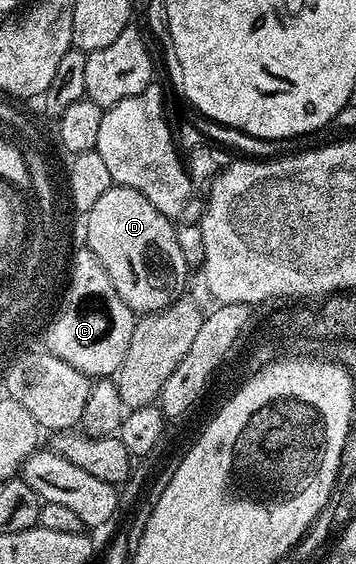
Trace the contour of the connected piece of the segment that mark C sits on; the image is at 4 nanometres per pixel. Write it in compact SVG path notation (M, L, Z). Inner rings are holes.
M88 249L74 252L78 265L71 277L74 289L68 310L50 333L49 348L53 355L68 361L76 369L91 377L110 377L118 370L128 353L136 322L135 312L116 293L104 265Z

